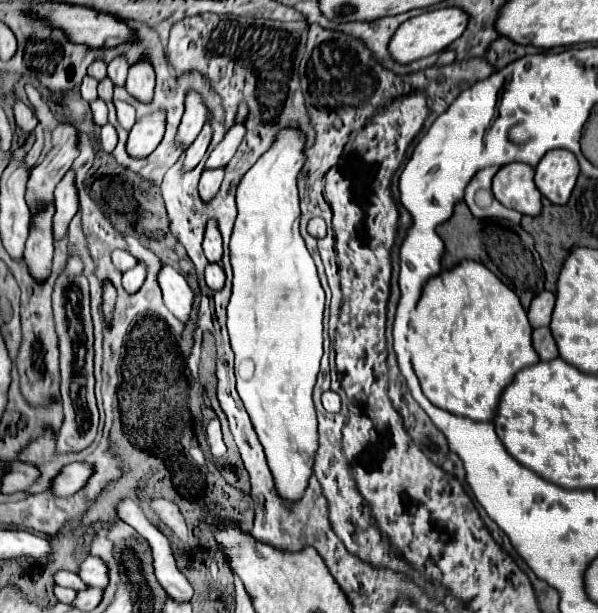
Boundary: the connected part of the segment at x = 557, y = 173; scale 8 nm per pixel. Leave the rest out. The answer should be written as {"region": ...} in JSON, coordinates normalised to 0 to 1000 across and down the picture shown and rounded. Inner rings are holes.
{"region":[[[920,245],[896,271],[896,303],[923,333],[946,333],[967,290],[967,261],[953,245]]]}

